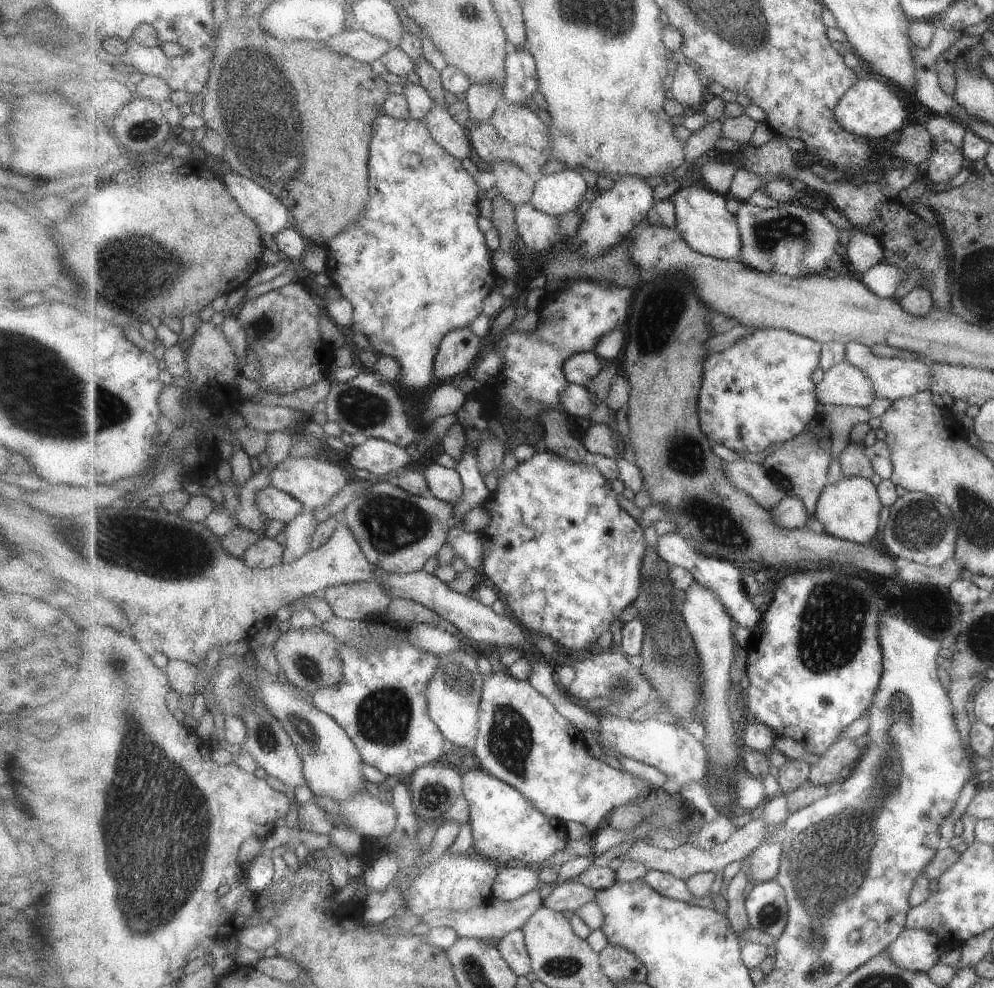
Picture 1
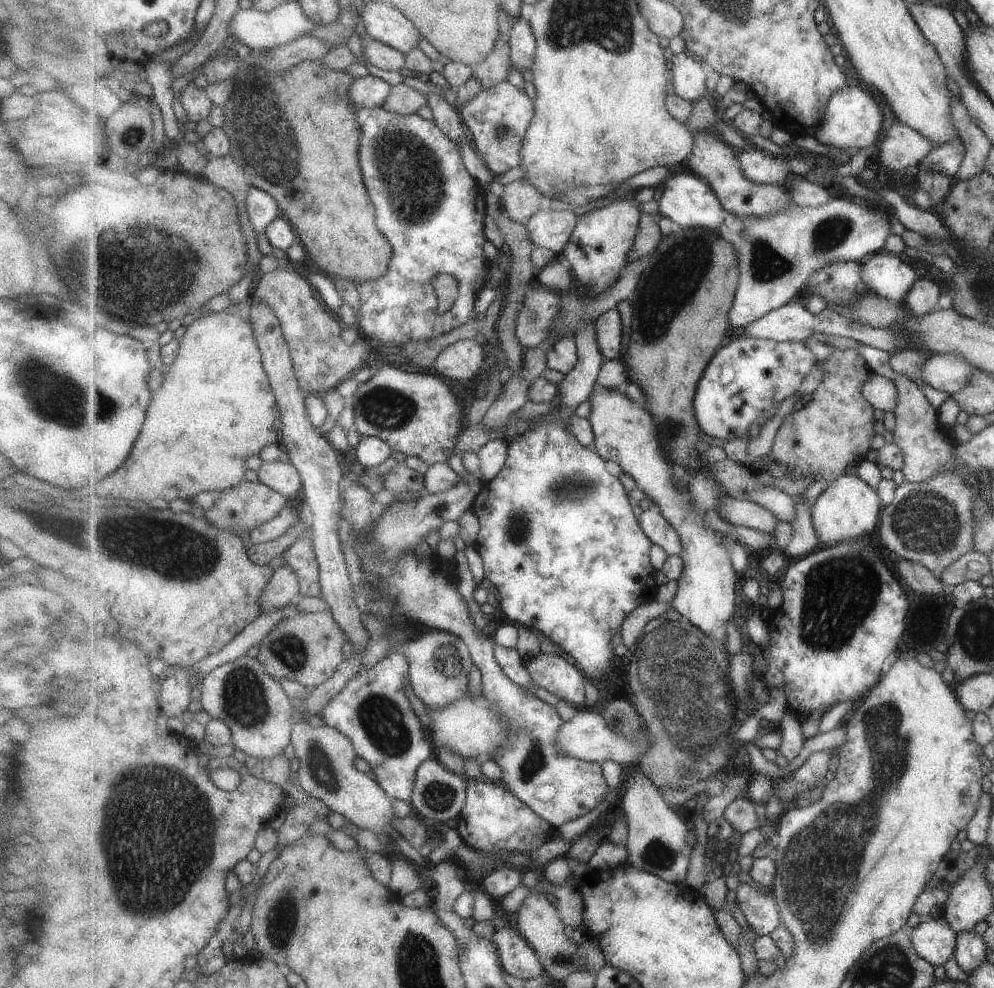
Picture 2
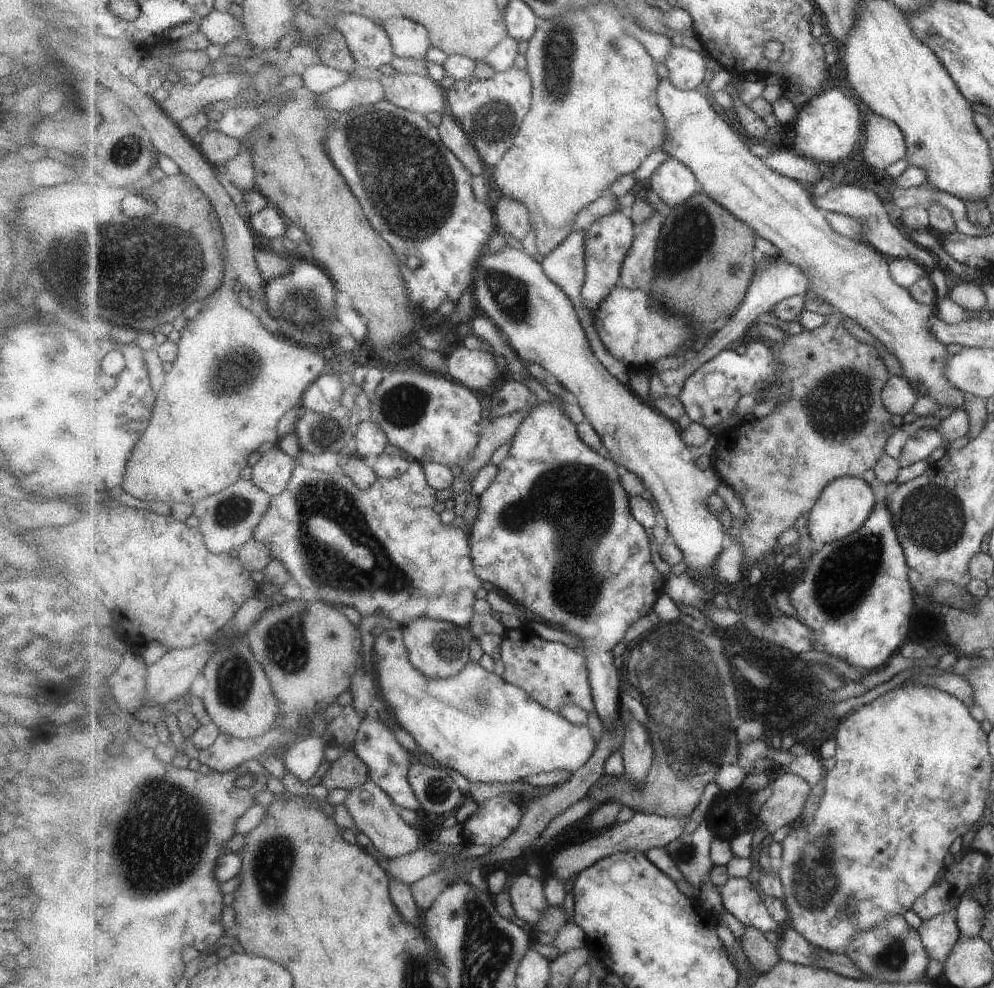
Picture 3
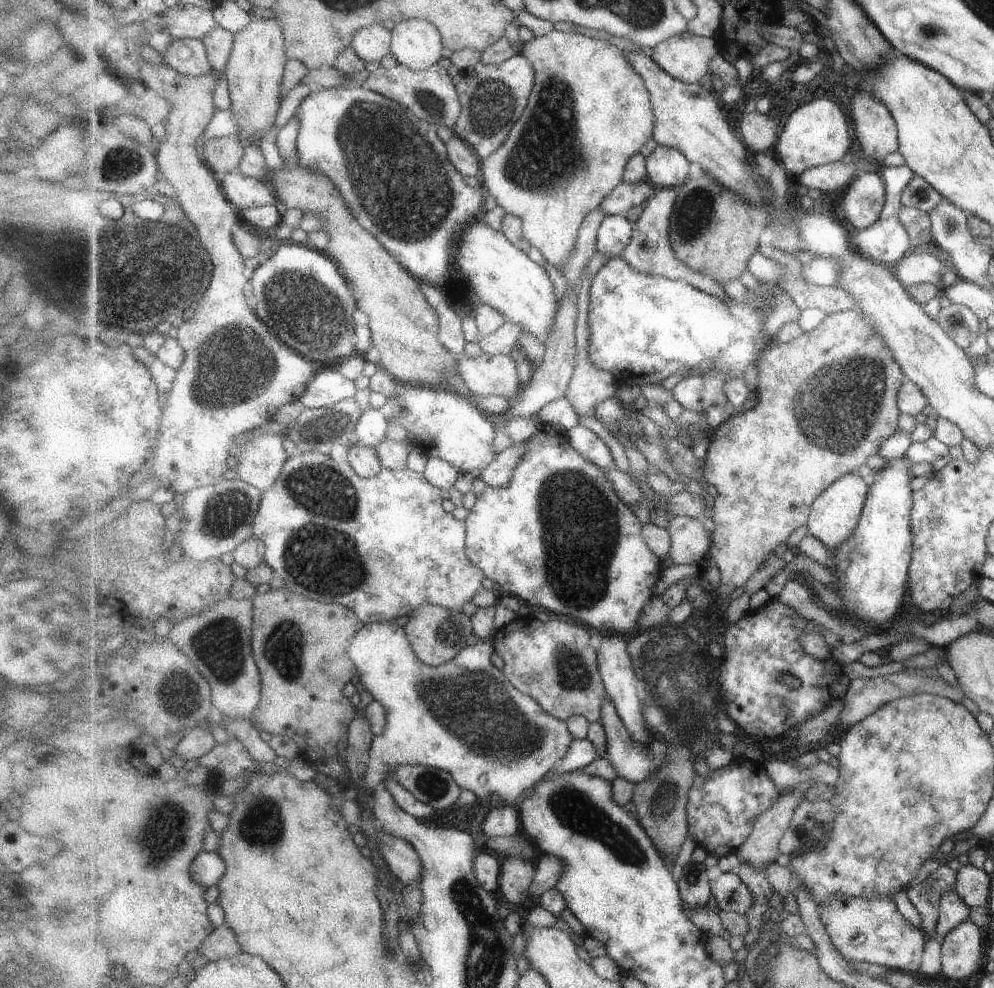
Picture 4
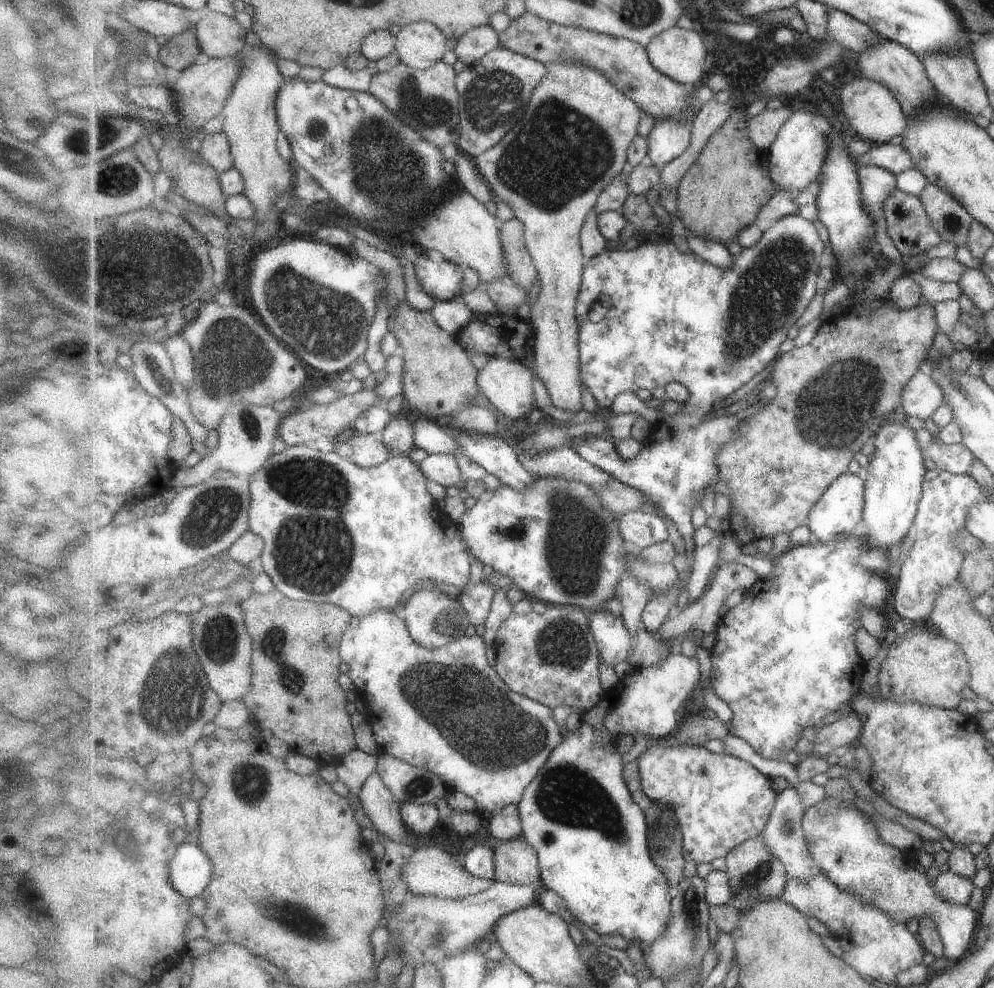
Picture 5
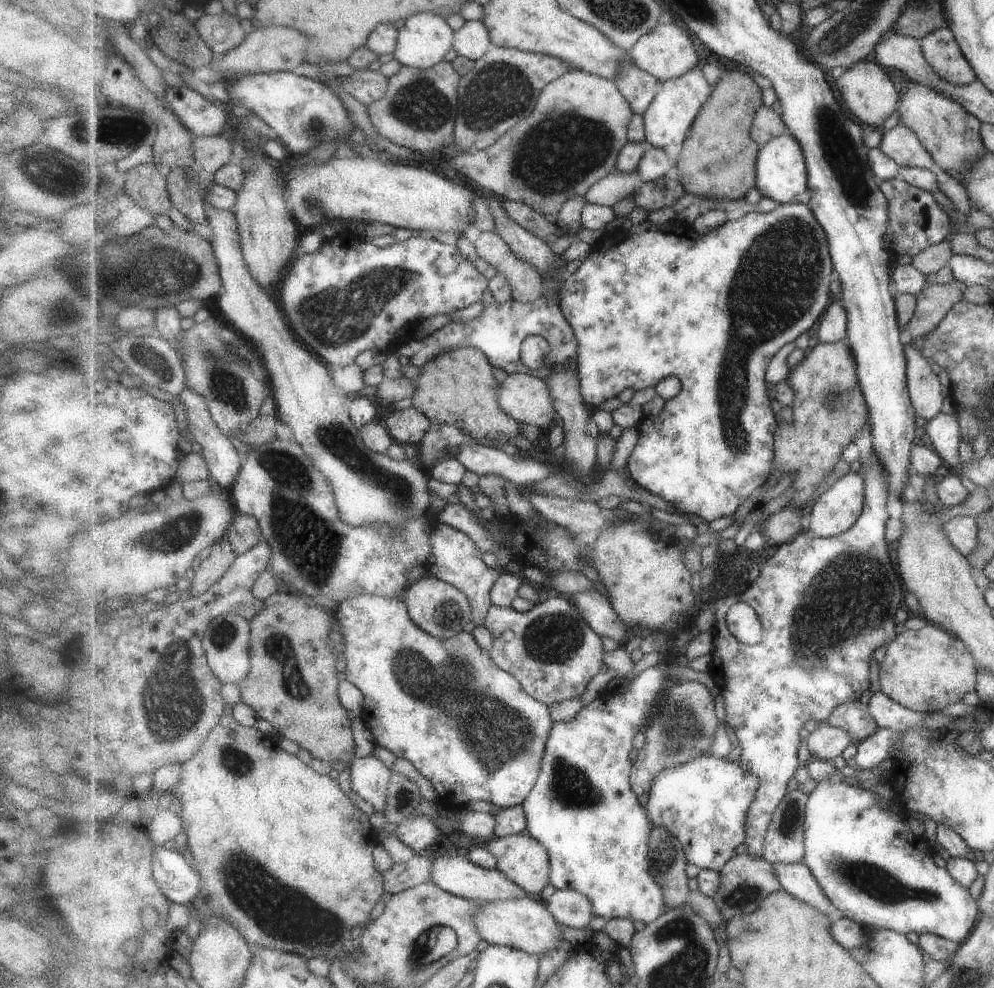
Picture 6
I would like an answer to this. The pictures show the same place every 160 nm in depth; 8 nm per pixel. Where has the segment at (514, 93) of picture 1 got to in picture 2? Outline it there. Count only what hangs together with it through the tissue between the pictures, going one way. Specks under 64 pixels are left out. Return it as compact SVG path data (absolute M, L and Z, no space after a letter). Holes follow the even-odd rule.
M523 16L514 20L510 34L510 62L511 67L522 70L532 68L536 53L537 41L530 22Z

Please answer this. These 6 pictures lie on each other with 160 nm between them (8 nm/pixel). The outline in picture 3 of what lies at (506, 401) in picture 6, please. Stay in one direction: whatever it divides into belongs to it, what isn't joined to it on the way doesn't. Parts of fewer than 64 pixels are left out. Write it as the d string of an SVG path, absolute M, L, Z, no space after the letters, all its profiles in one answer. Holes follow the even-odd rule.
M462 344L455 345L451 352L445 355L446 374L449 378L458 381L471 390L483 390L487 386L491 386L497 378L499 378L499 366L495 362L495 356L491 356L489 352L483 350L469 350Z

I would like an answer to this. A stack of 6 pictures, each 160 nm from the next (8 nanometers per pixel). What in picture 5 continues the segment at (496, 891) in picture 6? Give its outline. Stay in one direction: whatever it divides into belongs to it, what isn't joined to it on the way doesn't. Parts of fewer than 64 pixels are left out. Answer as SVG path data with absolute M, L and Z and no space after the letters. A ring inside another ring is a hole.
M417 847L412 860L404 866L404 877L409 883L410 892L418 895L435 895L446 899L462 899L485 892L496 884L497 880L484 879L470 873L462 862L462 856L448 853L436 847Z

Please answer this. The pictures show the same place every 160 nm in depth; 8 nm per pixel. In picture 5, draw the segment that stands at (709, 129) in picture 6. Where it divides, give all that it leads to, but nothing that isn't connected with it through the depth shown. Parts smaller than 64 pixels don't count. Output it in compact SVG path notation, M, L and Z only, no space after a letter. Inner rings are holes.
M739 106L732 110L731 116L716 130L707 144L699 153L693 166L685 173L678 186L678 217L685 219L685 224L694 232L705 234L709 239L725 246L728 242L736 241L736 236L747 228L759 214L761 207L766 205L776 193L776 186L771 180L768 170L770 150L757 148L749 138L749 115L745 111L747 106Z

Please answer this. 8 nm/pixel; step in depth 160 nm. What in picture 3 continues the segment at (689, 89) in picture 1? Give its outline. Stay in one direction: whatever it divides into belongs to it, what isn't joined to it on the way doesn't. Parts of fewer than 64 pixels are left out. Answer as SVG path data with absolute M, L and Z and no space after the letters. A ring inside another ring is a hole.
M672 44L664 62L668 78L681 90L703 89L707 78L706 58L687 46Z

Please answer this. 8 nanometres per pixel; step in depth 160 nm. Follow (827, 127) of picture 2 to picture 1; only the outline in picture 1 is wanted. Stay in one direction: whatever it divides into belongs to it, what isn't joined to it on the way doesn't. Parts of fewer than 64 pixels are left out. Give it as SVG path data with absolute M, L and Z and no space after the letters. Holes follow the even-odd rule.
M863 78L858 80L851 89L845 93L845 98L837 106L835 114L837 120L845 130L849 130L857 136L867 137L868 139L879 142L884 140L889 134L900 131L906 124L907 106L903 92L897 92L895 88L889 86L887 80L873 80L873 78Z

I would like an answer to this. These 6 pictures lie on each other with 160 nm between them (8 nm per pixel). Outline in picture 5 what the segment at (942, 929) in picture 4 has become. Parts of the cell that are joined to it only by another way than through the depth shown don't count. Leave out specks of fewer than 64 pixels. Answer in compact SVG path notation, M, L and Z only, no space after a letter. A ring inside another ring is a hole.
M951 870L940 873L934 880L934 889L950 903L968 905L976 889L973 880Z

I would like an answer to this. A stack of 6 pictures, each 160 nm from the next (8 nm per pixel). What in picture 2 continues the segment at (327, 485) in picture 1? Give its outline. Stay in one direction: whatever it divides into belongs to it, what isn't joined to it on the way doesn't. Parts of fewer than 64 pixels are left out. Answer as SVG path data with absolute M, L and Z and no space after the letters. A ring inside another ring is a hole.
M281 460L265 461L257 474L259 481L284 494L288 499L301 497L302 478L297 467L292 463L287 464Z

